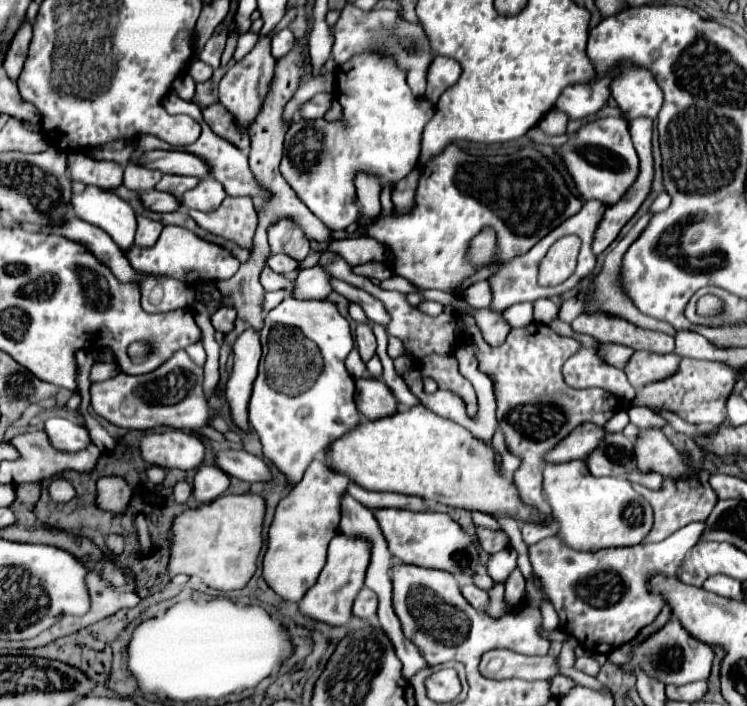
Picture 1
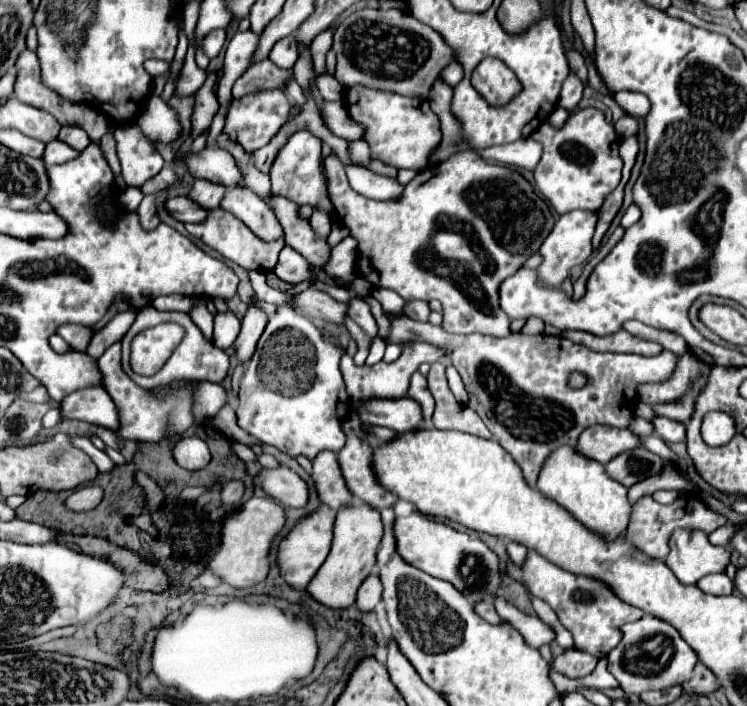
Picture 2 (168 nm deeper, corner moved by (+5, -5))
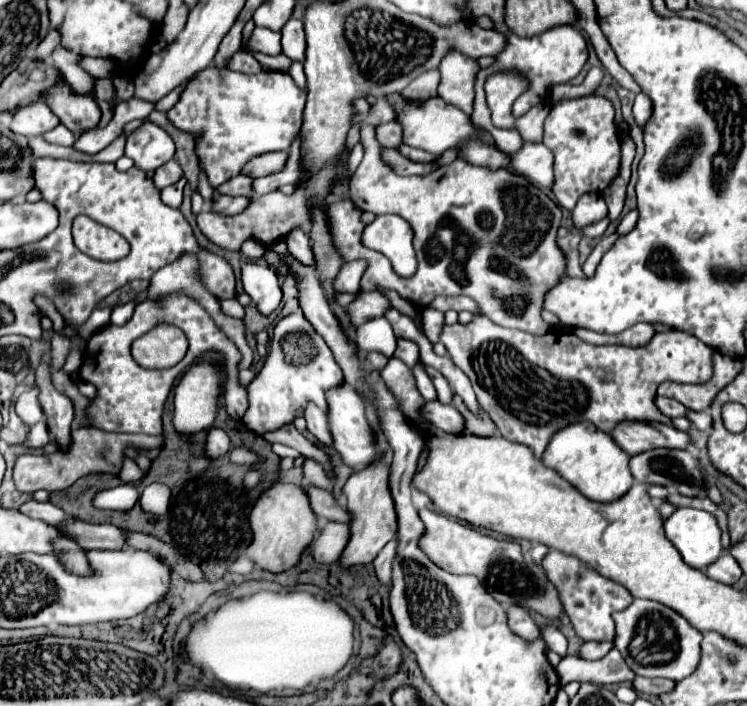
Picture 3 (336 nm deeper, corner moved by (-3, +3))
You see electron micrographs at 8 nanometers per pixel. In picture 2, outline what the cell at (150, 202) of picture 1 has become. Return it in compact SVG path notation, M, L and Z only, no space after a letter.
M169 197L165 201L169 215L181 223L199 223L207 217L207 211L195 205L189 197Z

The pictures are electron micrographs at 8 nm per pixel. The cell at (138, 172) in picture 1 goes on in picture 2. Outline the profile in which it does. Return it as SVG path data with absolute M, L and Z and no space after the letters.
M121 125L115 129L117 155L123 167L123 181L129 187L141 187L163 167L163 157L151 141L143 137L137 125Z

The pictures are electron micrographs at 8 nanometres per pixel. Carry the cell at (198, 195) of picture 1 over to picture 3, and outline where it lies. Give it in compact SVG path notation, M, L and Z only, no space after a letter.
M207 67L191 79L181 91L179 101L167 111L167 119L183 133L191 133L195 139L195 155L199 159L199 167L205 171L211 187L219 187L227 179L239 175L247 161L257 155L285 151L297 139L301 123L303 123L303 103L307 101L307 91L297 87L289 73L269 71L243 75L229 69Z

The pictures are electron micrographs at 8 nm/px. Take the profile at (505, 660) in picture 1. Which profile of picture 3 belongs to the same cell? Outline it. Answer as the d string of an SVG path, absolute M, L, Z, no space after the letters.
M587 641L581 647L581 657L583 659L601 659L613 649L613 643L597 643L597 641Z

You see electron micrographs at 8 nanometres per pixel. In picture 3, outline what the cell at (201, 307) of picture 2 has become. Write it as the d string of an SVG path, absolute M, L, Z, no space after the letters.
M223 299L221 309L231 317L245 317L245 307L237 299Z

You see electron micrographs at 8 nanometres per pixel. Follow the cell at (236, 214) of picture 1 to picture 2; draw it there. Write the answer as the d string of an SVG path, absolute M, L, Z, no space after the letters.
M221 207L211 209L203 223L185 223L185 229L193 237L197 237L205 245L209 245L211 249L219 251L225 259L235 261L243 269L253 269L253 271L265 271L265 273L273 271L273 267L277 263L277 255L285 247L283 241L279 241L279 243L265 243L265 241L261 241L259 237L255 237L249 231L249 227L241 219L235 219L235 215L231 215L229 211L223 211Z

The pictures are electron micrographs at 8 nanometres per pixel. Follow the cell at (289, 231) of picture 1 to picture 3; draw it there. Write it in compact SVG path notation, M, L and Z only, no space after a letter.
M237 175L233 179L229 179L227 183L223 183L221 187L215 189L217 195L245 195L245 197L253 197L251 191L251 177L247 175Z

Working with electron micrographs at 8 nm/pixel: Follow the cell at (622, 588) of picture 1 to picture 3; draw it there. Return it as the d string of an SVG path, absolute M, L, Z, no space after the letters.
M551 549L547 553L547 557L543 559L543 569L547 571L549 581L557 587L561 601L565 605L565 613L569 615L577 635L583 641L613 641L615 623L613 623L611 615L615 611L625 609L627 603L633 601L631 593L623 585L595 573L587 563L583 563L575 555L567 555L557 549Z

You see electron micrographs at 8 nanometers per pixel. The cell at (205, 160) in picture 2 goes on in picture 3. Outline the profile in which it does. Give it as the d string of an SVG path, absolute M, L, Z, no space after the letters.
M289 151L259 155L259 157L251 159L251 161L245 165L243 173L245 173L245 175L251 175L251 177L255 179L255 177L263 177L263 175L271 175L271 173L275 173L275 171L281 171L281 169L285 167L285 163L287 163L287 155L289 155Z

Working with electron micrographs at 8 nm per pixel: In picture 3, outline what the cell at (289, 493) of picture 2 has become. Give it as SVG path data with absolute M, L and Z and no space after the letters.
M313 485L305 487L307 493L309 493L309 499L311 499L311 507L313 511L319 515L319 517L325 517L329 521L343 521L343 523L351 523L351 513L347 509L343 509L337 499L323 491L323 489L317 489Z

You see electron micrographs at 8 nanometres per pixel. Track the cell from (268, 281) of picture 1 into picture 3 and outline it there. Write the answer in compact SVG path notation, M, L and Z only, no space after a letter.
M361 291L359 297L347 307L347 311L355 325L363 325L375 317L383 317L391 307L393 305L385 295L381 295L377 291L371 291L371 293Z

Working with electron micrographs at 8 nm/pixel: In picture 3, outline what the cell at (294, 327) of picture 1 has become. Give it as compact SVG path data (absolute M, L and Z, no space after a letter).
M301 311L283 317L271 337L271 349L263 369L249 383L249 409L243 417L247 429L257 435L275 431L285 423L293 423L297 415L303 415L303 409L309 401L327 411L325 391L337 387L343 381L343 371L335 363L331 349L317 335L311 323L303 317Z

